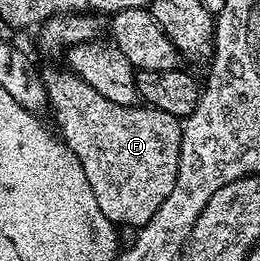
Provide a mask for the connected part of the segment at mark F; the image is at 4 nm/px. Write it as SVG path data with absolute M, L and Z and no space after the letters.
M43 67L41 78L47 90L50 114L53 114L58 126L57 133L79 161L99 210L117 227L132 226L131 229L136 230L144 226L174 188L181 156L181 121L168 112L149 105L122 105L111 102L63 67Z

